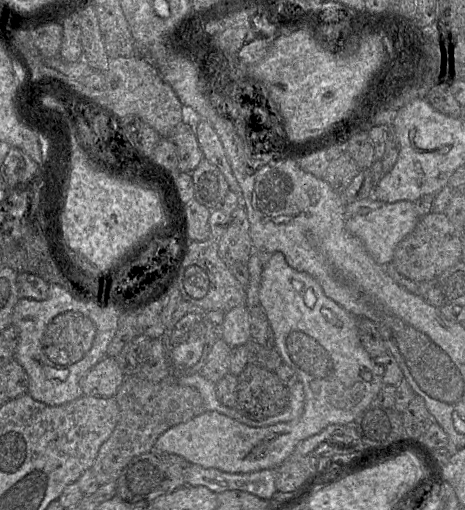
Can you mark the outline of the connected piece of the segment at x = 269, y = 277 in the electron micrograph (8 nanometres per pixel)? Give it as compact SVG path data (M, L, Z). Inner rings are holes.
M280 252L264 261L259 288L260 306L272 328L275 348L282 361L297 374L304 388L305 403L302 414L289 422L267 427L250 427L216 411L202 414L169 428L158 437L153 451L171 453L184 458L190 465L214 468L227 473L251 473L274 469L286 461L303 440L320 433L333 424L353 425L355 419L371 405L383 388L384 368L375 363L361 344L357 318L328 298L319 282L311 275L288 265Z

